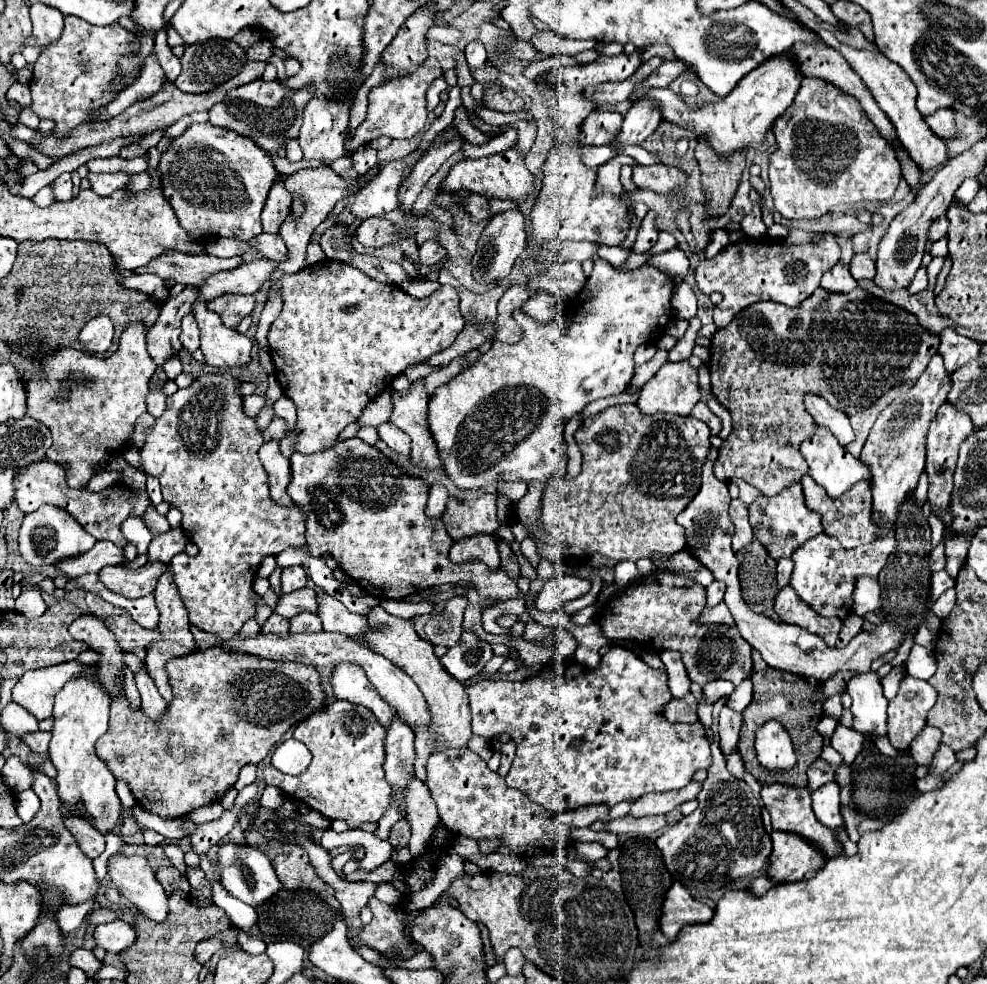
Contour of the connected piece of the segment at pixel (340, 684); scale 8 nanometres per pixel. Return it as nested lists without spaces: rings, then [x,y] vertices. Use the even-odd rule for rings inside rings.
[[[336,665],[336,677],[332,671],[330,685],[336,699],[346,699],[350,703],[368,707],[384,727],[388,727],[392,717],[396,717],[396,711],[392,711],[392,707],[388,707],[388,703],[384,703],[384,699],[376,695],[376,689],[372,687],[372,683],[368,683],[364,671],[357,665]]]

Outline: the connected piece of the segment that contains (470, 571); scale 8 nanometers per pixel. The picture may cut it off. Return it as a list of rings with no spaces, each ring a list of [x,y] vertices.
[[[358,437],[346,439],[330,447],[328,451],[320,453],[294,453],[290,457],[292,465],[292,481],[288,485],[288,495],[292,501],[302,505],[308,513],[306,519],[306,541],[310,553],[330,555],[342,571],[346,571],[366,593],[374,595],[376,599],[404,599],[412,593],[440,587],[446,583],[472,583],[480,597],[490,601],[506,601],[520,597],[520,589],[516,581],[508,577],[508,573],[498,567],[490,569],[480,559],[470,559],[466,563],[452,563],[448,557],[450,549],[450,535],[444,531],[444,523],[440,519],[430,519],[426,515],[426,501],[428,501],[428,485],[422,477],[412,477],[390,461],[380,449],[374,445],[364,443]]]

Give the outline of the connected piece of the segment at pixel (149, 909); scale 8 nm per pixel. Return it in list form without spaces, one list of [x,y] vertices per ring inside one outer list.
[[[116,853],[108,859],[108,875],[114,887],[144,915],[154,921],[168,915],[168,897],[146,857]]]

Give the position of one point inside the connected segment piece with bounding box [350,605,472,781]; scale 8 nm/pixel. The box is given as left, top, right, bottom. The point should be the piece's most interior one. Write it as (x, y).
(396, 639)

